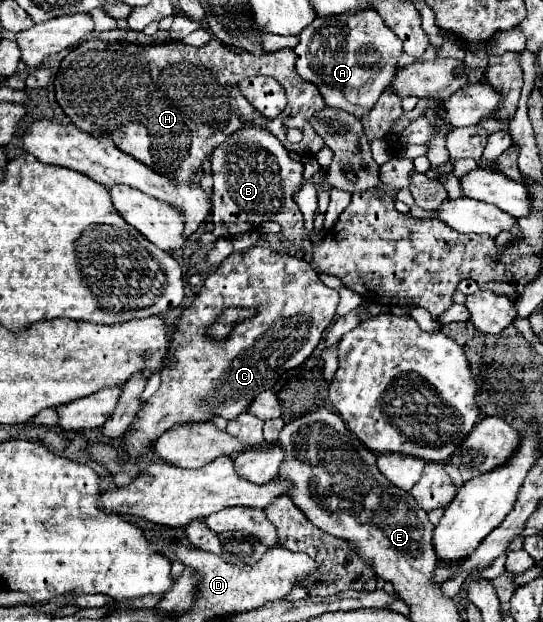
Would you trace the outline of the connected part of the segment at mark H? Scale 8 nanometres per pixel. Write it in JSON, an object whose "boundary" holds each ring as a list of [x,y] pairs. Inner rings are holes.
{"boundary":[[[93,38],[73,48],[63,58],[55,78],[55,94],[59,106],[77,128],[95,138],[111,138],[119,150],[169,178],[195,178],[197,168],[203,164],[205,156],[213,152],[213,146],[249,120],[257,120],[261,126],[269,128],[287,150],[301,154],[311,152],[311,156],[315,156],[319,148],[323,148],[323,140],[309,122],[315,110],[321,110],[323,98],[315,84],[303,82],[297,76],[291,48],[253,56],[249,52],[237,54],[217,40],[195,48],[179,40],[129,44]],[[257,74],[273,76],[287,92],[289,104],[275,120],[257,116],[237,90],[241,78]],[[287,128],[299,128],[303,140],[293,146],[285,138]]]}

